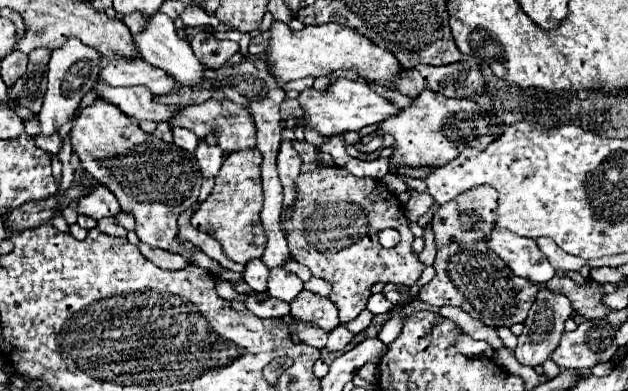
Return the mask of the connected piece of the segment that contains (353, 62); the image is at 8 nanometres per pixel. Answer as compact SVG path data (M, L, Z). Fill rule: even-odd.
M272 21L270 27L270 57L266 59L270 73L276 77L280 85L302 79L302 77L322 77L330 75L338 69L352 69L368 83L380 83L386 89L394 89L394 79L404 73L398 59L390 53L380 49L368 37L356 33L354 29L340 25L340 23L326 23L326 25L310 25L302 31L294 33L282 21Z

